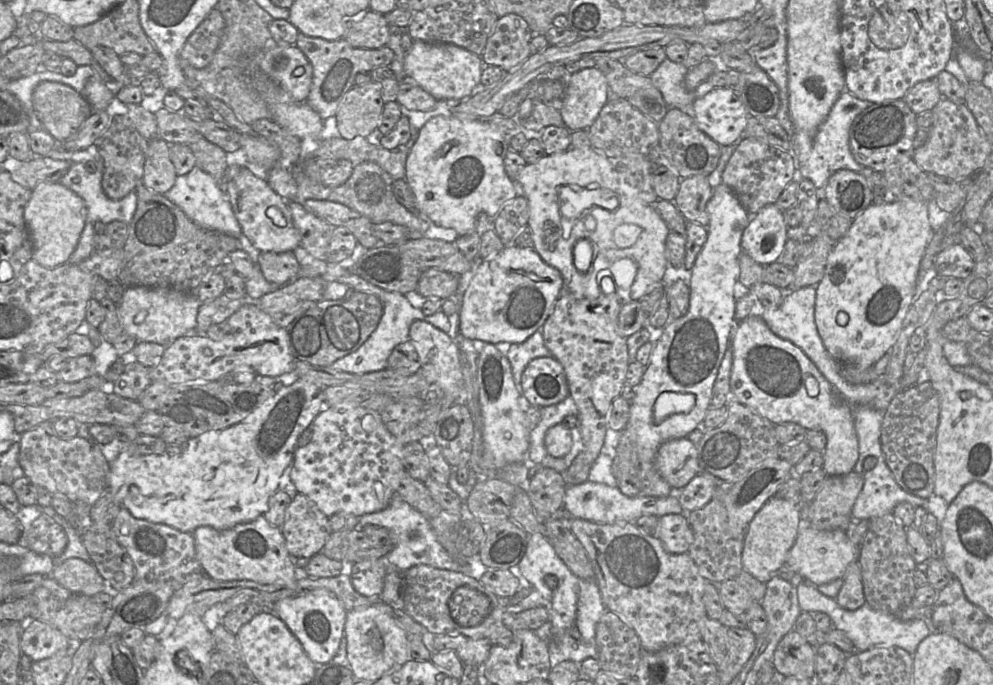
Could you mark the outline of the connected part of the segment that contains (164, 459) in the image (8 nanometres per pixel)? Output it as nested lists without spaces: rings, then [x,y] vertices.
[[[299,378],[291,385],[283,386],[240,423],[190,437],[177,454],[143,455],[121,451],[109,464],[108,490],[133,517],[166,524],[181,532],[193,533],[200,526],[226,530],[253,521],[267,511],[269,498],[278,490],[286,492],[292,499],[297,495],[290,470],[296,450],[303,446],[299,446],[299,438],[312,427],[314,419],[326,405],[324,388]]]

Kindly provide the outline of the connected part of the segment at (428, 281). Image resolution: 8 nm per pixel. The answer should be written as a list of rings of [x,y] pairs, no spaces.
[[[428,268],[422,273],[416,292],[426,298],[448,299],[454,297],[458,287],[459,276],[437,268]]]

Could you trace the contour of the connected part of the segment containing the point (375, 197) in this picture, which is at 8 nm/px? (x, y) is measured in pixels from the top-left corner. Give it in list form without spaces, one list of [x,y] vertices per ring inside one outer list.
[[[363,162],[355,165],[352,175],[349,179],[339,186],[326,186],[314,179],[311,179],[305,173],[300,173],[292,167],[292,173],[297,183],[297,193],[293,201],[303,204],[305,200],[328,200],[341,203],[360,214],[368,217],[373,223],[392,222],[402,225],[410,231],[410,239],[430,238],[433,240],[443,240],[449,243],[455,243],[458,234],[454,229],[444,228],[435,224],[426,215],[414,214],[395,197],[392,184],[393,178],[374,162]]]

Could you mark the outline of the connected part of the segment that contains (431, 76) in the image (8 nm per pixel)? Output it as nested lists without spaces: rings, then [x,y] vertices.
[[[414,40],[405,56],[404,70],[408,78],[437,100],[458,100],[469,96],[481,81],[483,60],[463,47],[441,42]]]

